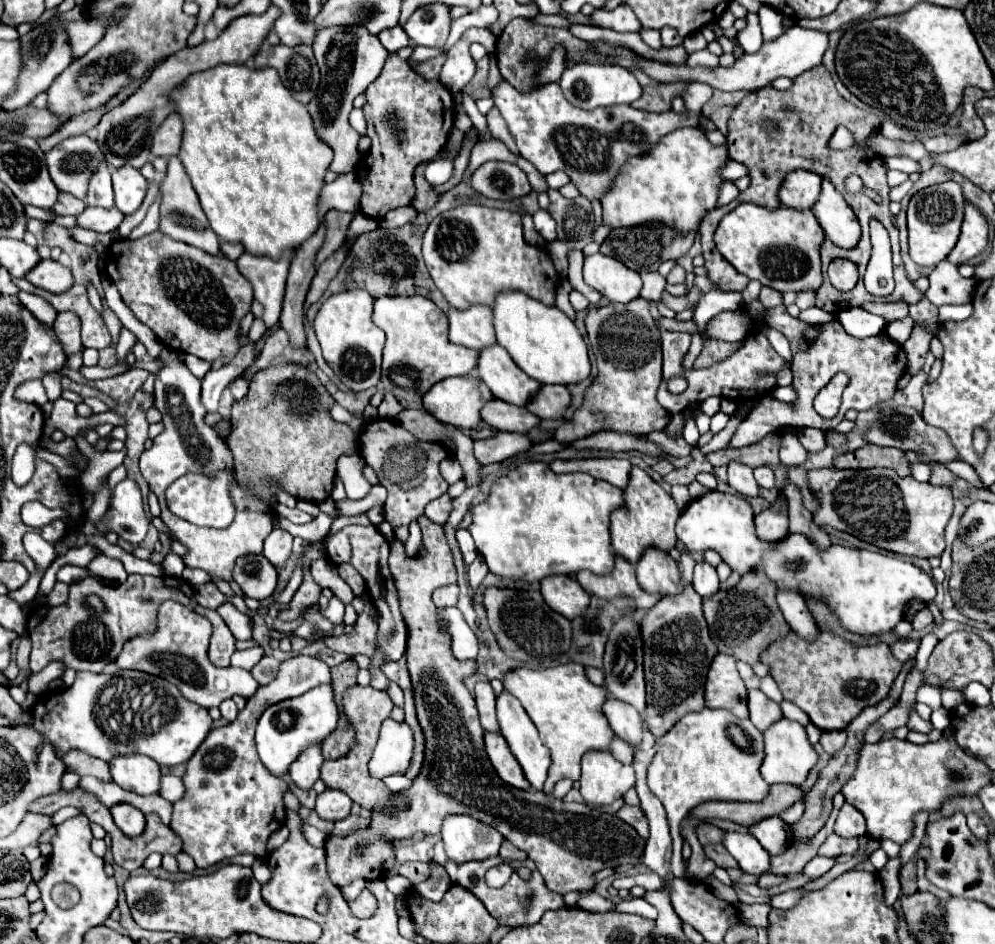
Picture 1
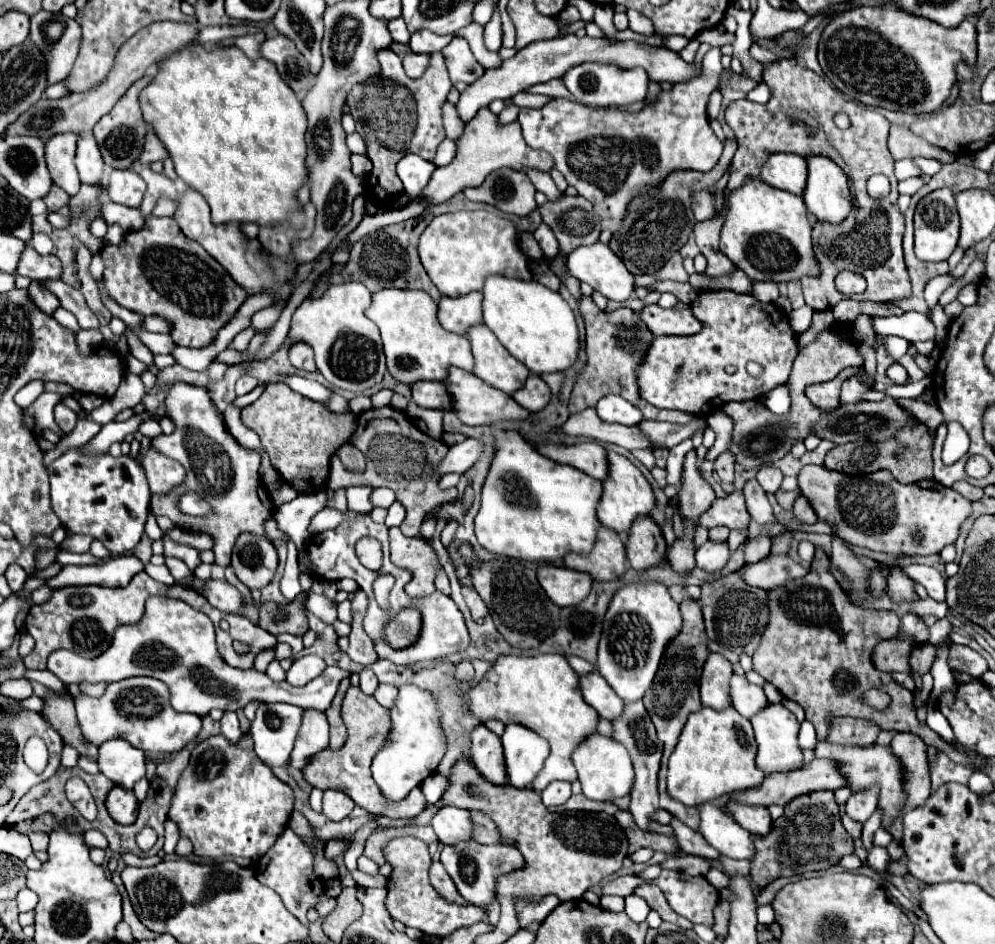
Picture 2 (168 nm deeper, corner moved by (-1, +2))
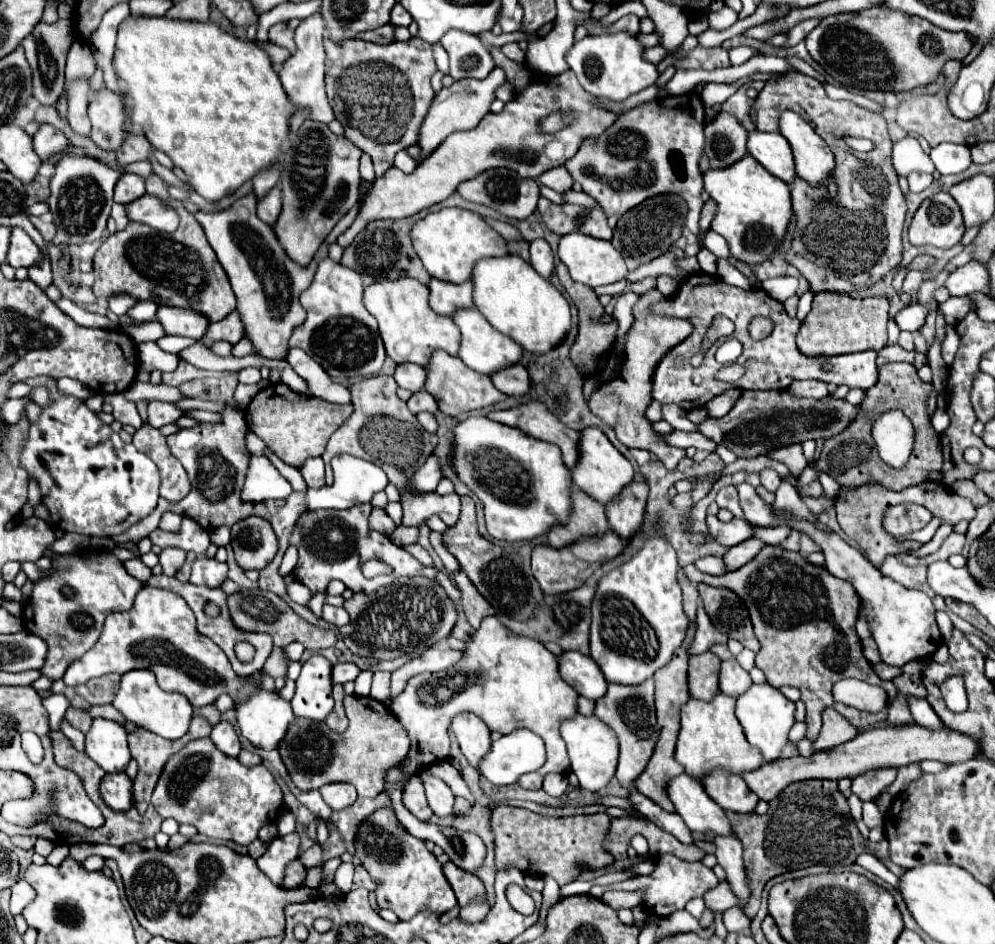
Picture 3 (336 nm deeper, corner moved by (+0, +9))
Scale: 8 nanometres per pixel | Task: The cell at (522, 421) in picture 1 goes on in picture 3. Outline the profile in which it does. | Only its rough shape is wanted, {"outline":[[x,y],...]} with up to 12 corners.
{"outline":[[434,350],[424,390],[444,414],[506,400],[488,376]]}

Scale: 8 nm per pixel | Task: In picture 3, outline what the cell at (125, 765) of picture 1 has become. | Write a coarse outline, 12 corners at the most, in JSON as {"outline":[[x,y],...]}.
{"outline":[[94,718],[86,754],[104,772],[124,772],[130,760],[126,730]]}

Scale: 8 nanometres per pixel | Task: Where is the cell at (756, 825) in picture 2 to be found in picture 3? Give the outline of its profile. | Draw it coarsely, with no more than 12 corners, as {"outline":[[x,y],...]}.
{"outline":[[712,770],[700,778],[724,810],[754,812],[758,796],[742,776]]}

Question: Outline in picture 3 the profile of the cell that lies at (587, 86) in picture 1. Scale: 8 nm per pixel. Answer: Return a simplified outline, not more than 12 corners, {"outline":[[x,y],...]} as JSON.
{"outline":[[630,32],[574,42],[566,62],[586,92],[614,102],[656,84]]}

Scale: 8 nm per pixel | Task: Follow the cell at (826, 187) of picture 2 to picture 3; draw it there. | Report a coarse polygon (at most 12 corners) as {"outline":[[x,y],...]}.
{"outline":[[784,110],[778,132],[792,148],[796,174],[828,180],[834,156],[812,124]]}

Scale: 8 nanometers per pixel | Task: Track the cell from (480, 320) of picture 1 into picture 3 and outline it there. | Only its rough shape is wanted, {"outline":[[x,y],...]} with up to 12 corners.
{"outline":[[430,280],[430,308],[450,316],[472,306],[472,282]]}

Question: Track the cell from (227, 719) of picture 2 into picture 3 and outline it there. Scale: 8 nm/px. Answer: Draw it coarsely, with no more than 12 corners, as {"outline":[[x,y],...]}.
{"outline":[[218,722],[210,740],[224,754],[238,758],[240,740],[230,722]]}

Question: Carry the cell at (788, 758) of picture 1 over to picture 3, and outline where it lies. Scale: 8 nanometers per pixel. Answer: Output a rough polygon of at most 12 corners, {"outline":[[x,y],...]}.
{"outline":[[770,684],[736,698],[736,718],[766,762],[780,756],[794,702]]}

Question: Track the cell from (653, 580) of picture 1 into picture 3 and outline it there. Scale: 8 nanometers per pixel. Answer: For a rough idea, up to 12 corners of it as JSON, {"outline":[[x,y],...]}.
{"outline":[[630,482],[606,506],[610,528],[630,538],[642,528],[648,486]]}

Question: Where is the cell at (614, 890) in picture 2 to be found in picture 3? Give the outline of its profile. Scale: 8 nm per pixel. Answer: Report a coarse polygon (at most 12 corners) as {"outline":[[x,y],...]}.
{"outline":[[660,854],[654,872],[606,890],[642,892],[642,906],[658,918],[684,910],[688,900],[718,886],[712,868]]}

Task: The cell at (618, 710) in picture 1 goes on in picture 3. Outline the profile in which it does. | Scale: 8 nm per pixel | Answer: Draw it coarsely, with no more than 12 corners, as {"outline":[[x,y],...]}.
{"outline":[[562,652],[558,672],[580,696],[606,694],[608,682],[590,656]]}

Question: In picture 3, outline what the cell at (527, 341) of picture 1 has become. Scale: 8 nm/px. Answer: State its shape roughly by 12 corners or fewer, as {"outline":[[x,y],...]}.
{"outline":[[516,254],[472,270],[474,306],[530,352],[570,330],[566,298]]}

